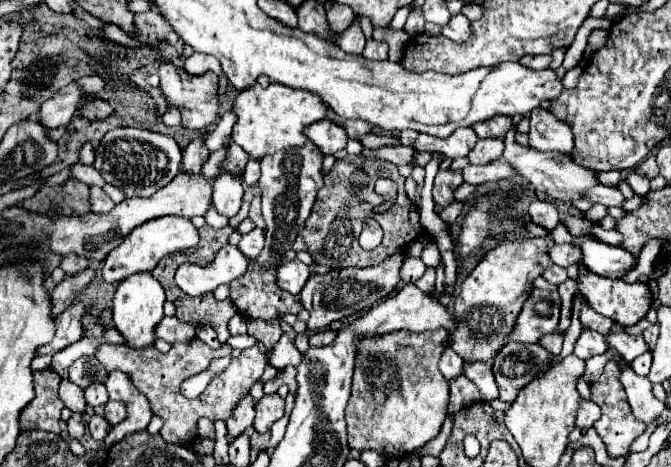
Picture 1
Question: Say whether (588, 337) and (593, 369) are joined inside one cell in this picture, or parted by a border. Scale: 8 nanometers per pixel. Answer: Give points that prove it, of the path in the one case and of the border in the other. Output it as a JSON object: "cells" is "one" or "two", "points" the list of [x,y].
{"cells":"two","points":[[585,360],[590,359],[591,357],[594,357],[596,355],[604,354],[608,351],[609,347]]}

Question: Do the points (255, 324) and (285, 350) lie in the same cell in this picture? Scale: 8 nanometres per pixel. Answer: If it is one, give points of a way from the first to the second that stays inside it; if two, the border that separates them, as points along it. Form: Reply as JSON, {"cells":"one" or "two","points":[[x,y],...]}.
{"cells":"two","points":[[268,358],[272,354],[272,351],[274,350],[274,345],[278,344],[278,341],[280,340],[280,337],[283,334]]}

